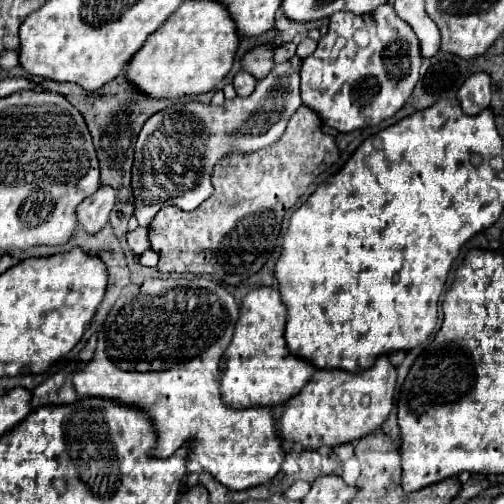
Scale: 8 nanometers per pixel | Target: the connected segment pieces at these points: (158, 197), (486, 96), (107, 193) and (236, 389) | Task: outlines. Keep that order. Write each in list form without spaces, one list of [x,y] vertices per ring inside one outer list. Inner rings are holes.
[[[289,62],[277,64],[263,80],[257,82],[257,88],[251,96],[247,98],[233,98],[225,100],[223,106],[213,106],[213,104],[201,104],[201,102],[187,102],[187,104],[177,104],[173,108],[167,108],[167,112],[159,112],[147,120],[143,126],[137,146],[135,146],[135,162],[133,162],[133,198],[135,198],[135,218],[139,226],[147,228],[153,216],[163,208],[163,206],[179,206],[181,210],[195,210],[199,204],[211,196],[213,186],[211,186],[211,172],[219,158],[223,158],[231,150],[259,150],[267,148],[275,140],[281,138],[289,118],[297,108],[301,108],[301,96],[299,96],[299,70],[293,70]],[[285,80],[289,84],[289,92],[279,92],[277,84]]]
[[[485,72],[471,74],[463,82],[463,88],[459,88],[457,100],[461,104],[461,110],[467,116],[475,116],[481,110],[489,108],[489,104],[491,104],[491,78],[489,78],[489,74],[485,74]]]
[[[99,188],[95,194],[85,198],[75,214],[77,214],[77,224],[87,232],[87,234],[97,234],[107,222],[109,222],[109,212],[115,204],[115,192],[113,188]]]
[[[255,288],[241,300],[233,340],[221,362],[221,396],[229,408],[269,408],[283,404],[311,380],[315,368],[287,350],[283,338],[285,318],[287,310],[281,304],[277,288]]]

